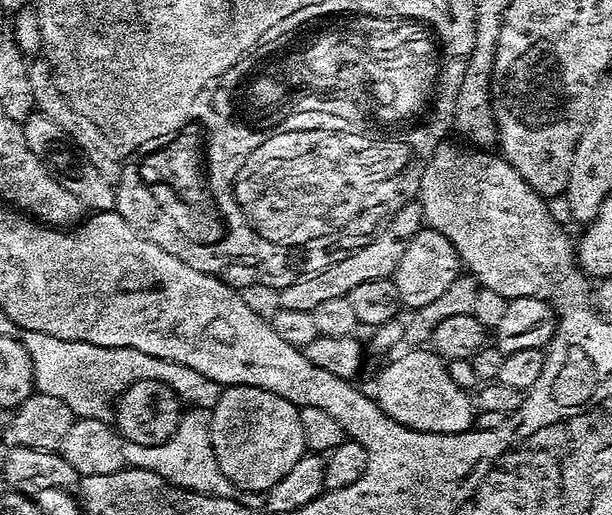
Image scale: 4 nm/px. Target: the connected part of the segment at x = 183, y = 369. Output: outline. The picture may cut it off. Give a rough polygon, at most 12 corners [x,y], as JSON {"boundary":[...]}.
{"boundary":[[21,331],[35,391],[80,418],[162,381],[183,403],[164,444],[125,465],[175,488],[237,499],[210,438],[221,385],[134,347]]}

